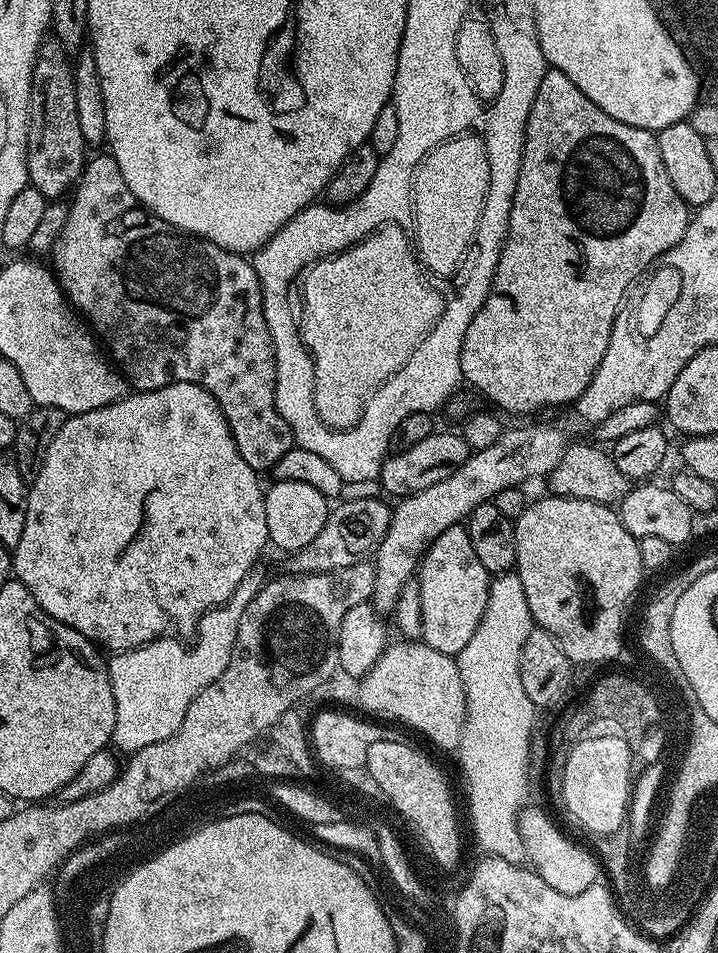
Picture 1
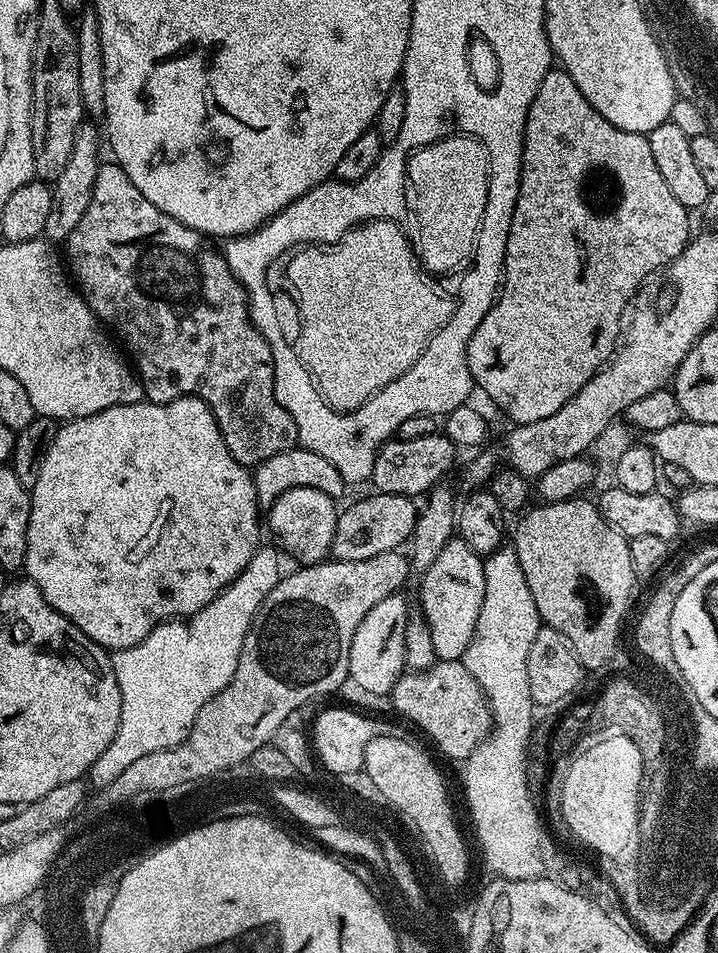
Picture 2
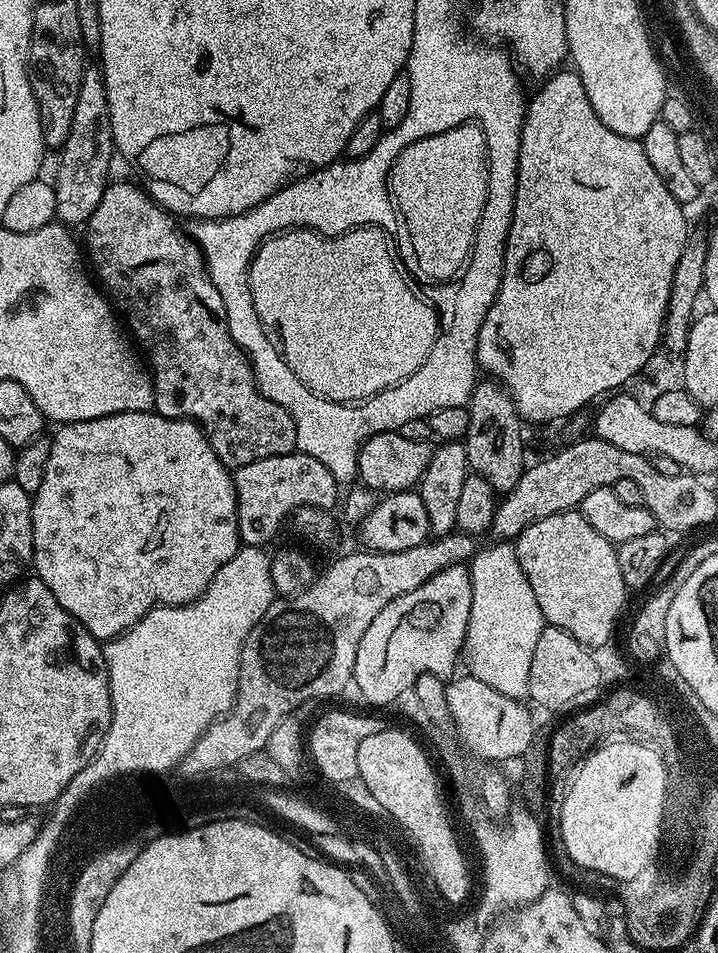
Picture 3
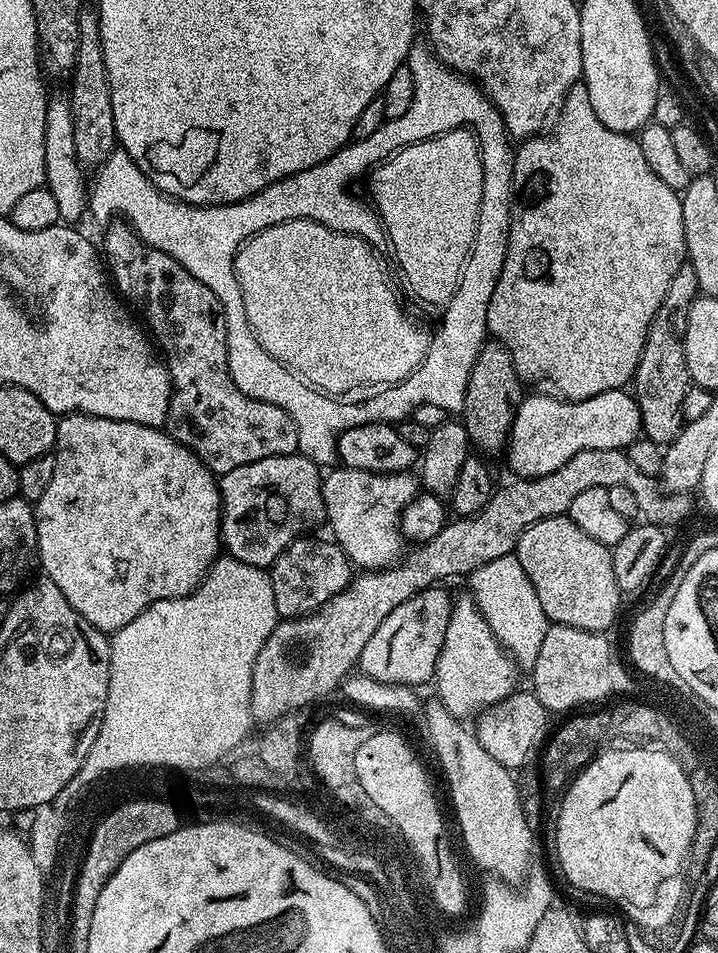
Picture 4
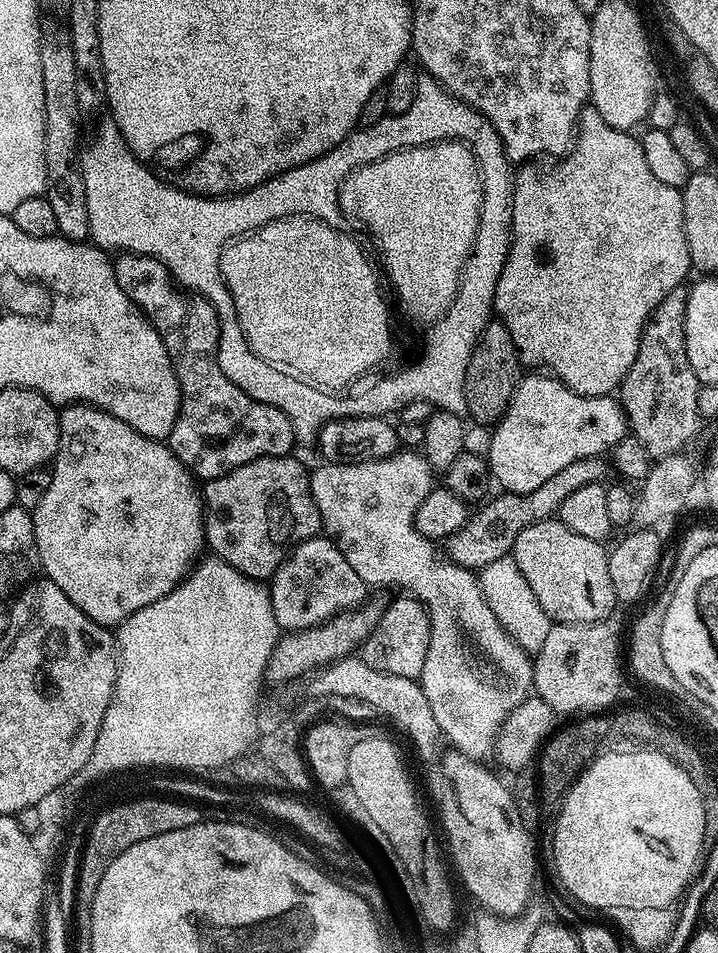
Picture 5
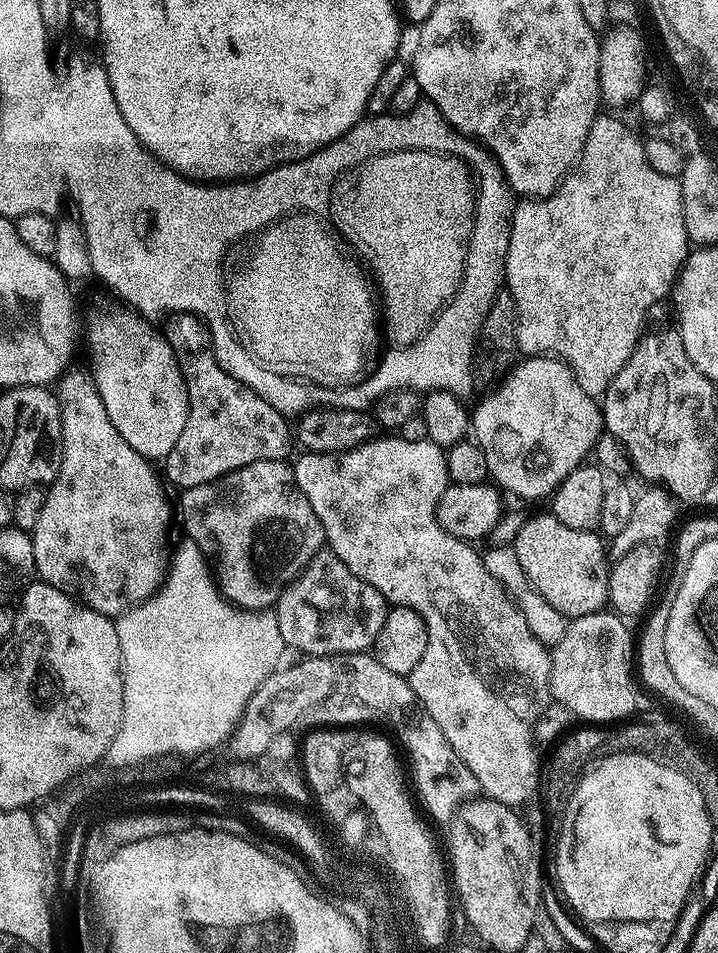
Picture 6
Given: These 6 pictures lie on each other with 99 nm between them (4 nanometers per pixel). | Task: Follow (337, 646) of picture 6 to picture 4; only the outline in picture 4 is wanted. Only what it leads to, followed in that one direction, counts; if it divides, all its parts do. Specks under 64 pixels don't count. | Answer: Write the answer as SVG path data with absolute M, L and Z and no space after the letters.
M312 538L295 540L286 550L282 550L270 569L277 617L295 618L317 612L352 581L353 565L348 563L348 556L339 544L328 538L308 539Z

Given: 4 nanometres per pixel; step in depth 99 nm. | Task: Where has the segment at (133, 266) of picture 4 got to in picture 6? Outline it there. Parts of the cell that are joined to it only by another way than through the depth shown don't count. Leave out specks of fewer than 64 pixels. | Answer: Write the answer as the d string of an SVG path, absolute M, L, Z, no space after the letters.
M193 312L171 313L164 322L162 331L166 342L170 342L170 350L174 350L188 395L186 426L178 442L174 442L174 450L162 461L167 483L177 484L177 489L183 490L222 478L242 466L250 466L250 462L287 461L292 444L294 448L289 417L222 370L212 349L208 325Z

